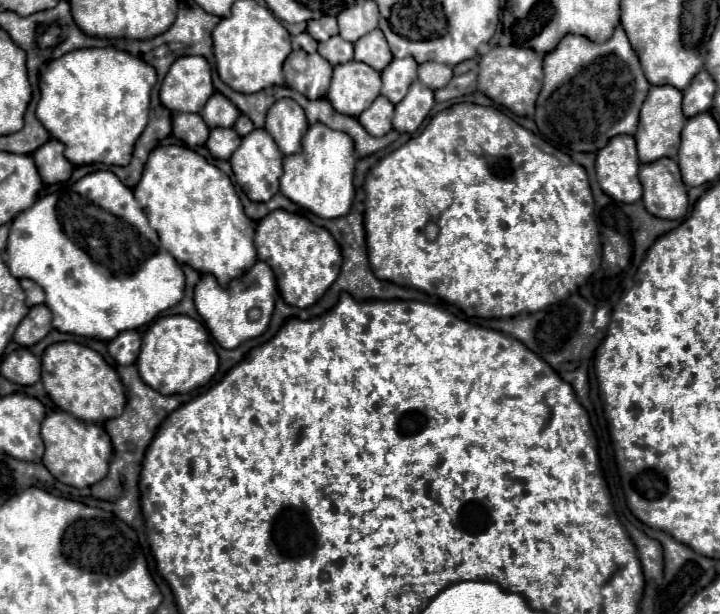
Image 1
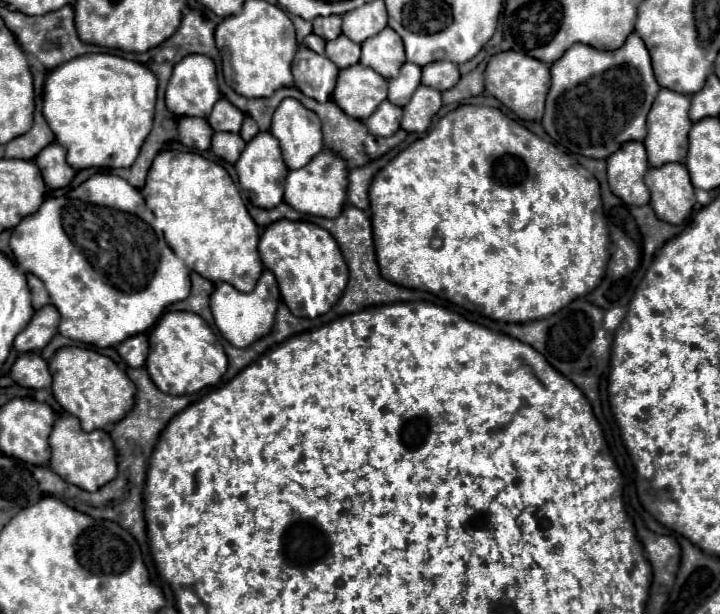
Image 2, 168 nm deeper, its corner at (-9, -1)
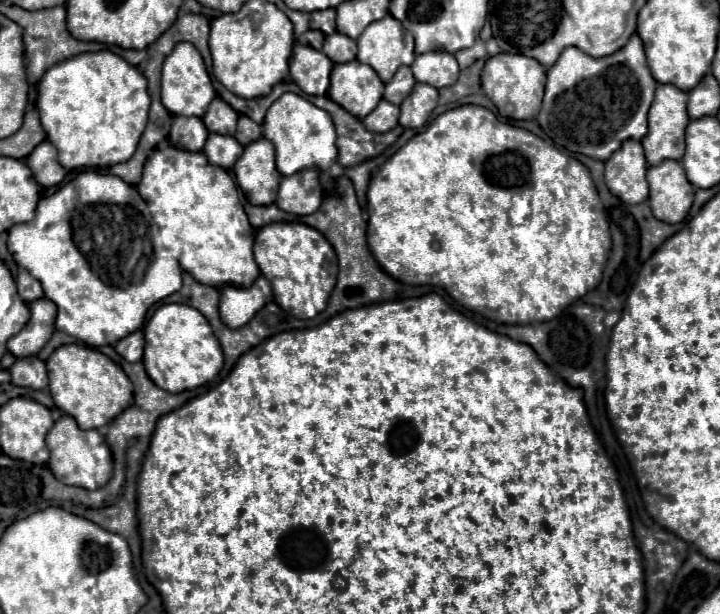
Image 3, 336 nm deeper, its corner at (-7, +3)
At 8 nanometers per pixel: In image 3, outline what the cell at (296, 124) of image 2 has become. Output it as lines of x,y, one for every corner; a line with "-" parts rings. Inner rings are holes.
285,92
279,100
271,104
267,110
265,122
263,122
263,136
269,138
277,150
277,170
283,176
295,174
297,170
303,168
321,168
323,178
329,180
329,166
337,158
337,146
335,146
335,126
329,114
305,98

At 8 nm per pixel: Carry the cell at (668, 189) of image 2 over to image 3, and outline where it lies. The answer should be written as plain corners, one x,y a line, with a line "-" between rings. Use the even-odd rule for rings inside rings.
665,160
659,166
649,166
647,182
653,216
667,224
681,222
687,216
695,196
695,188
687,180
681,162

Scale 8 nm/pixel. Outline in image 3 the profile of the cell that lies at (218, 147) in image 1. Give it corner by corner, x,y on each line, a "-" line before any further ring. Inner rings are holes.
209,134
203,152
211,164
231,170
243,152
243,146
229,134

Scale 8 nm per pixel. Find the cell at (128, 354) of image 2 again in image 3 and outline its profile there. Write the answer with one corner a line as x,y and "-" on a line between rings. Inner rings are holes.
137,330
129,336
125,336
121,342
115,344
115,350
127,360
127,362
139,362
143,358
143,346
145,346
145,340
143,340
143,332

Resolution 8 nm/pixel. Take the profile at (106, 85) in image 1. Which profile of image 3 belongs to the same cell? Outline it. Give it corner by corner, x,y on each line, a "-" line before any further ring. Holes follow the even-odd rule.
109,50
77,54
73,58
67,58
65,62
59,62
57,66
51,66
39,82
37,96
41,126
47,132
47,140
57,146
59,162
61,166
65,166
65,170
109,168
113,164
127,162
133,156
137,142
145,130
149,104
151,98
147,92
147,78
137,66
131,66
127,60

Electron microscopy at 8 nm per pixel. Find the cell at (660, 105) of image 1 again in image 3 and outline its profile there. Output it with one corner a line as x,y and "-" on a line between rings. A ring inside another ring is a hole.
659,84
655,92
653,106
649,110
649,132
641,140
645,148
645,158
649,166
655,166
657,162
663,160
681,160
685,152
685,128
689,124
689,114
687,114
687,92
679,90
673,84

